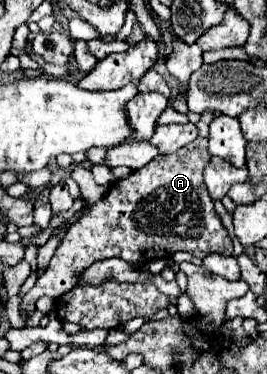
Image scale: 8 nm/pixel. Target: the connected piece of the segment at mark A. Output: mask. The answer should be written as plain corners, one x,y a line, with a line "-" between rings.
198,137
174,155
158,155
146,167
110,185
104,199
94,203
66,233
48,269
24,295
20,311
32,315
38,297
62,297
80,283
80,273
96,261
122,257
130,265
146,265
152,259
166,259
176,251
204,259
212,253
232,255
232,239
214,211
204,185
204,167
210,161
208,139

